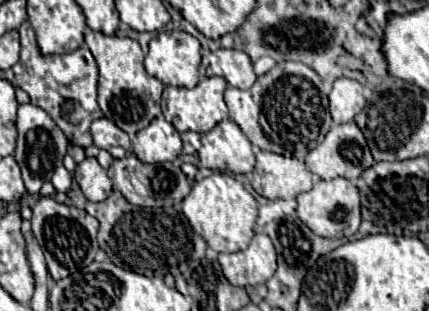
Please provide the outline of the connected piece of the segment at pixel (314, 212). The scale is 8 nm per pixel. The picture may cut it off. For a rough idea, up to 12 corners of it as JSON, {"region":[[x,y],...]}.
{"region":[[358,179],[318,181],[296,197],[318,237],[360,227]]}

